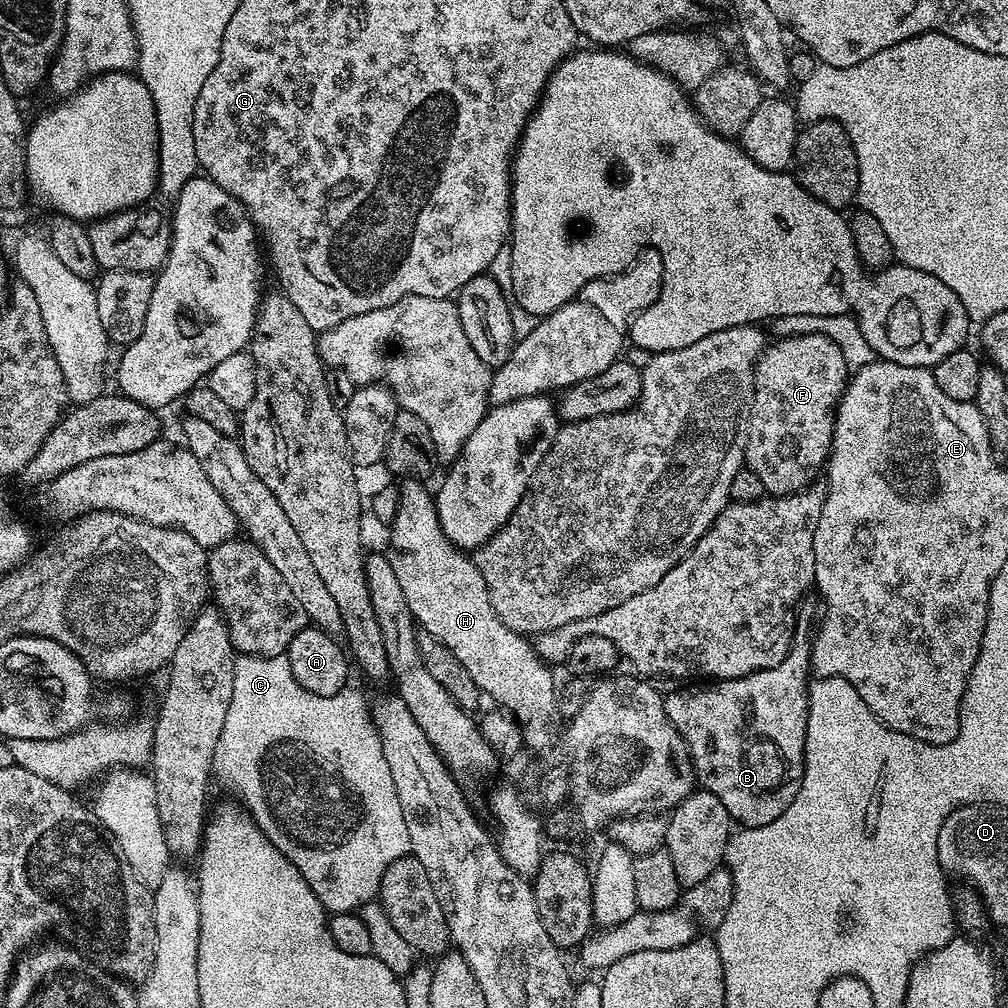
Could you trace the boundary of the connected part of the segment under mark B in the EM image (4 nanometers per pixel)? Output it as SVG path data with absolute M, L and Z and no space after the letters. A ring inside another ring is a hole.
M793 631L790 650L786 654L786 658L782 658L782 662L778 662L778 666L767 668L761 672L755 672L749 676L743 676L737 680L708 682L705 683L705 688L680 686L677 687L680 688L677 692L667 693L664 696L666 718L676 728L679 736L684 740L684 745L688 748L688 754L692 757L692 771L696 774L699 787L705 792L714 794L714 798L718 798L718 802L722 802L722 806L726 806L726 810L732 815L733 821L745 828L757 828L758 826L766 826L770 822L774 822L774 818L781 816L786 810L786 806L790 806L790 802L794 802L794 798L802 786L806 718L808 717L808 686L810 683L810 636L809 633L806 634L800 631Z

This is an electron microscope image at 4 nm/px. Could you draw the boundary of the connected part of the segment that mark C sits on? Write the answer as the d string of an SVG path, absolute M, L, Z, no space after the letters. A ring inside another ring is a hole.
M287 655L283 656L236 656L236 665L234 666L234 694L230 698L230 710L226 710L226 722L222 726L222 734L218 738L218 746L216 753L212 759L212 771L220 780L233 792L235 799L246 809L253 822L260 827L266 834L266 838L270 838L270 842L275 848L286 858L290 858L290 862L294 862L294 866L298 870L298 874L302 874L302 878L306 878L306 882L310 886L310 890L314 890L314 894L318 898L318 902L329 913L337 912L356 912L364 904L370 903L377 899L380 883L382 882L382 874L386 874L386 866L390 866L390 862L394 862L398 858L409 855L410 852L410 834L406 834L406 818L402 818L402 806L398 803L398 790L394 790L394 777L390 775L390 766L386 766L386 754L382 754L382 742L380 735L376 729L376 724L372 721L372 713L370 711L369 701L364 701L364 696L360 692L355 692L352 686L345 687L344 691L334 694L333 696L319 696L318 694L310 694L302 686L298 686L298 682L294 678L294 674L290 670L290 662Z

